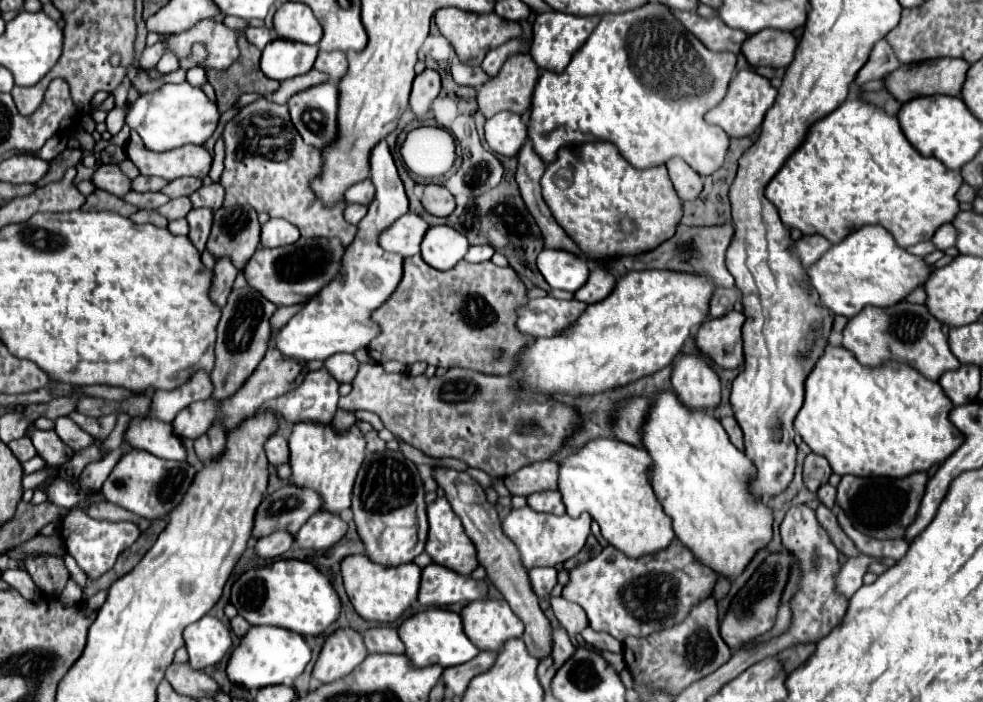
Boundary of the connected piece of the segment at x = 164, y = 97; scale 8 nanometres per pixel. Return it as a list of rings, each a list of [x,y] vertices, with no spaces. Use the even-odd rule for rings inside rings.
[[[188,82],[164,84],[162,88],[140,96],[126,118],[126,124],[134,128],[148,150],[166,152],[180,148],[184,144],[204,144],[216,130],[220,112],[216,102],[212,102],[200,88],[190,86]]]

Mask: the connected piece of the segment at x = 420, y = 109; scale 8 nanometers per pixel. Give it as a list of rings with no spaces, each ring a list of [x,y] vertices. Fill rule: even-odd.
[[[424,70],[414,78],[412,94],[410,94],[410,108],[422,120],[430,110],[432,100],[440,92],[440,74],[436,70]]]

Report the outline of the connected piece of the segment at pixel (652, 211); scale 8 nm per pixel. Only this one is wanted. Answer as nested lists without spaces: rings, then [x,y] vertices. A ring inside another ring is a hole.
[[[610,142],[562,148],[556,162],[546,166],[542,198],[582,254],[600,264],[616,256],[636,256],[654,250],[676,234],[676,226],[682,220],[682,202],[674,194],[668,170],[664,166],[638,170]],[[624,220],[632,222],[632,230],[622,228]]]

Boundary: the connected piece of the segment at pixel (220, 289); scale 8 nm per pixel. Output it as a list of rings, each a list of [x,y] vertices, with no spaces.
[[[216,258],[216,264],[214,264],[214,284],[212,284],[212,294],[210,298],[218,304],[218,306],[224,306],[226,304],[226,298],[232,290],[232,282],[238,274],[238,268],[230,262],[230,258]]]

